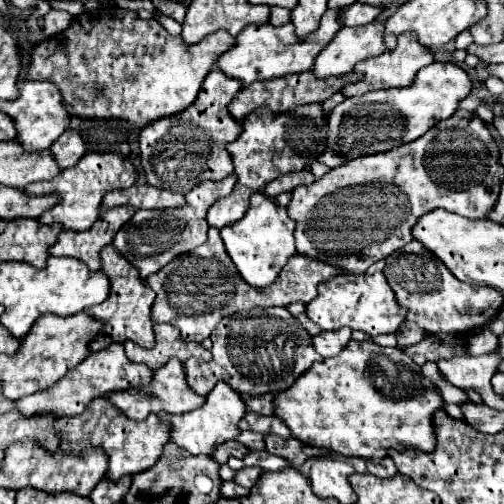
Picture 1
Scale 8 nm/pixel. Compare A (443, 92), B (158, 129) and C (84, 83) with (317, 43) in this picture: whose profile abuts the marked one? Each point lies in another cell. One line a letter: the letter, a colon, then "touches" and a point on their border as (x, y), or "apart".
A: apart
B: touches (230, 76)
C: touches (226, 52)

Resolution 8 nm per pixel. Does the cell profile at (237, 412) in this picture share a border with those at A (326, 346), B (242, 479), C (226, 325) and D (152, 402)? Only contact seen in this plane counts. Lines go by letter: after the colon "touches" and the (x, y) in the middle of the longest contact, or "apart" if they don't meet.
A: apart
B: apart
C: touches (228, 384)
D: touches (183, 412)

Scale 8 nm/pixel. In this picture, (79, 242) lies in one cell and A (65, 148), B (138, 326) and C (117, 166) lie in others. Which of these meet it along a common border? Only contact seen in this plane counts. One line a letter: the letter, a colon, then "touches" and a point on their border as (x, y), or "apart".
A: apart
B: touches (100, 255)
C: touches (87, 228)

